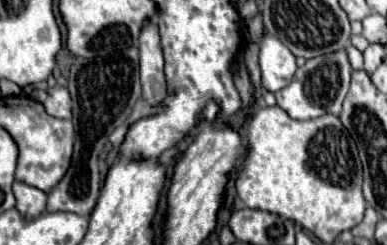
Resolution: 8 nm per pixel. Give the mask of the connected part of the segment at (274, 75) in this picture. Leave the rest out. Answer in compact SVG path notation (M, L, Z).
M264 36L260 40L260 70L262 86L268 92L278 92L294 78L298 64L296 56L274 36Z

